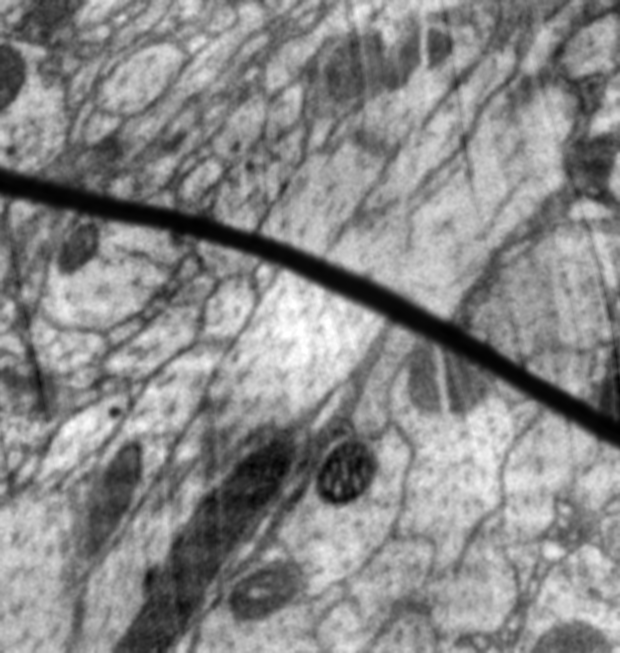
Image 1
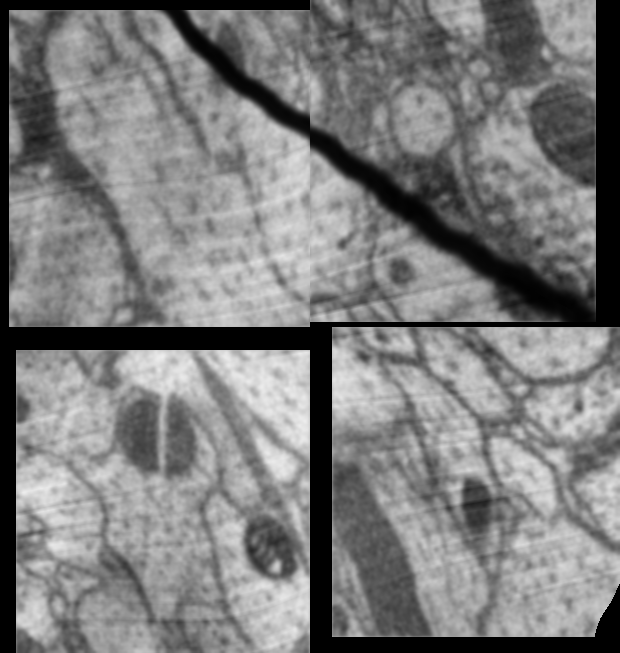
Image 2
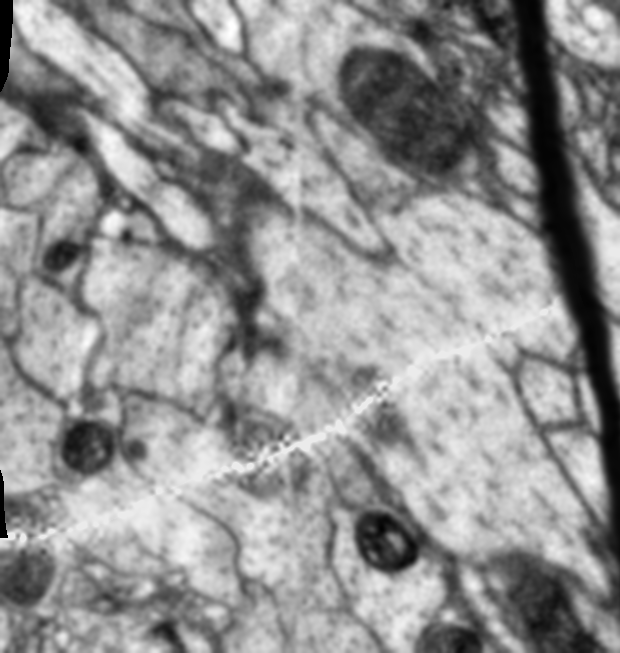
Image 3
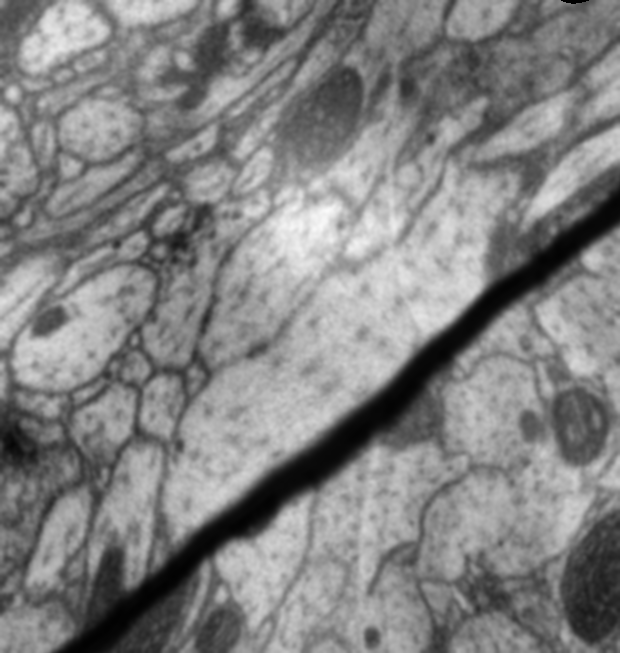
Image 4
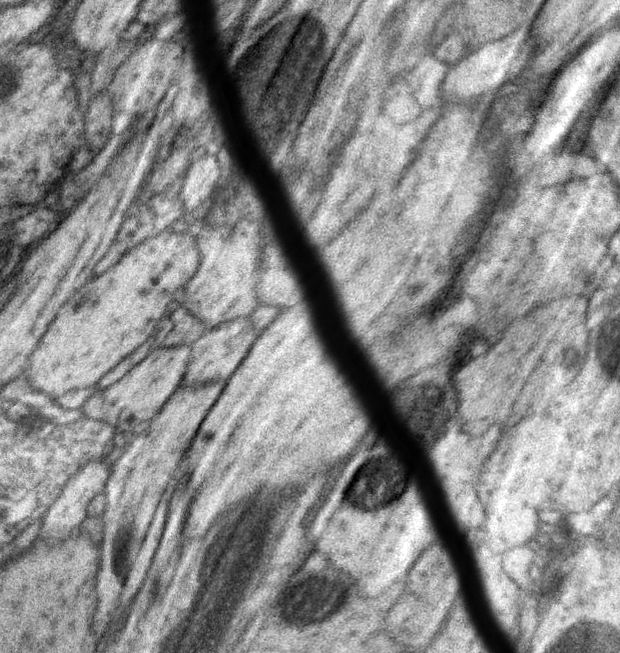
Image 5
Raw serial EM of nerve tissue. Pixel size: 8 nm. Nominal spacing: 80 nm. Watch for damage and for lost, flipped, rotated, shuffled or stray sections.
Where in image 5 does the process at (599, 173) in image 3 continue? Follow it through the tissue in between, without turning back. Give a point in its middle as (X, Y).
(100, 116)

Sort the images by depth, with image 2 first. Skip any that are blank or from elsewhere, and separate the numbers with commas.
2, 1, 4, 5, 3

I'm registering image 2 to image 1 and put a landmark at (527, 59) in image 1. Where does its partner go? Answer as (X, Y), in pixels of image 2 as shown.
(113, 17)

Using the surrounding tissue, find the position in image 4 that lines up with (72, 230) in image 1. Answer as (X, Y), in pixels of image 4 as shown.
(44, 306)

